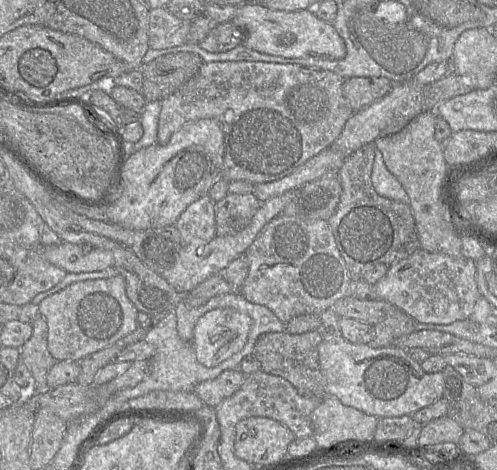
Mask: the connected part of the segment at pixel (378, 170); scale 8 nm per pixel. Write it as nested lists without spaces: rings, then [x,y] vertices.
[[[375,148],[371,183],[378,195],[409,204],[409,197],[396,177],[387,169],[381,152]]]

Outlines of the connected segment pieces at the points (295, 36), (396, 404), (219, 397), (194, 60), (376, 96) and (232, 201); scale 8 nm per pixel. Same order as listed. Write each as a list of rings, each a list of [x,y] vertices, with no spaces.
[[[244,3],[237,7],[231,21],[244,33],[242,45],[248,49],[284,58],[304,58],[307,56],[343,59],[346,45],[331,23],[317,17],[313,9],[297,11],[271,10],[263,3]]]
[[[323,332],[318,356],[325,376],[325,396],[334,396],[344,405],[377,418],[411,415],[430,406],[443,396],[444,374],[424,372],[407,350],[396,346],[373,348],[368,344],[353,344],[342,335]]]
[[[226,370],[217,378],[197,384],[193,392],[210,408],[217,407],[243,385],[246,375],[241,370]]]
[[[178,52],[142,63],[142,95],[147,102],[163,100],[194,77],[203,62],[195,53]]]
[[[351,77],[345,79],[342,87],[345,98],[355,112],[381,99],[393,84],[385,77]]]
[[[253,193],[231,194],[215,203],[216,235],[234,235],[251,221],[261,202]]]

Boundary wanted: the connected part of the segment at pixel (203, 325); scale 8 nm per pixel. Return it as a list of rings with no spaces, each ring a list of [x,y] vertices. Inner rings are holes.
[[[216,308],[196,322],[192,347],[199,363],[213,368],[246,344],[252,319],[233,308]]]

